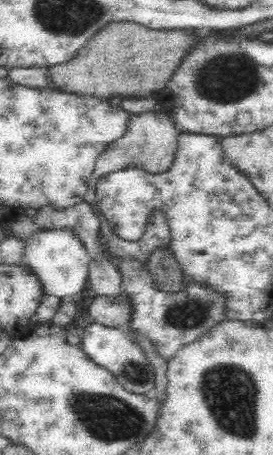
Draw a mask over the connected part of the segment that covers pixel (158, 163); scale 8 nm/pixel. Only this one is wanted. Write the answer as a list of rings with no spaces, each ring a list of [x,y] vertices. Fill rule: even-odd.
[[[167,110],[161,114],[143,114],[143,116],[133,116],[133,122],[129,126],[129,132],[119,138],[117,142],[113,142],[97,160],[97,168],[89,180],[89,192],[85,196],[85,202],[91,202],[97,210],[97,216],[101,220],[101,232],[105,236],[105,246],[109,248],[111,256],[121,260],[121,262],[129,262],[139,266],[141,270],[147,268],[149,258],[157,252],[157,250],[169,250],[173,236],[171,236],[171,228],[169,228],[169,220],[163,212],[149,212],[145,218],[145,232],[143,236],[139,236],[137,240],[125,240],[121,236],[117,236],[107,220],[107,216],[103,214],[103,210],[97,206],[97,194],[95,194],[95,186],[99,184],[99,180],[107,174],[113,174],[117,170],[127,170],[127,168],[143,168],[147,174],[165,174],[173,168],[175,160],[177,160],[177,152],[179,152],[179,138],[181,132],[177,132],[177,128],[173,126]]]

